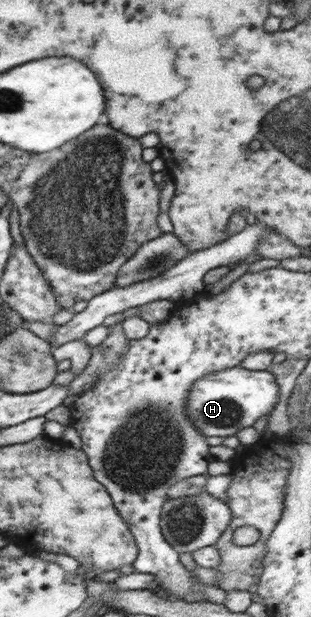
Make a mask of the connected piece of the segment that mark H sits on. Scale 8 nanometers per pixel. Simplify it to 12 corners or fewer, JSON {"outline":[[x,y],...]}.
{"outline":[[239,365],[199,378],[186,416],[231,437],[271,413],[272,371]]}

